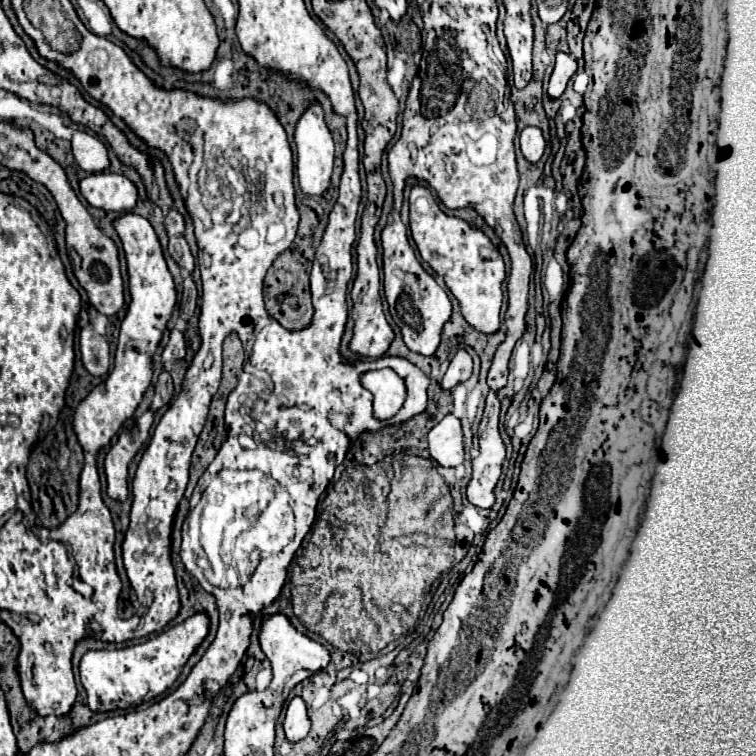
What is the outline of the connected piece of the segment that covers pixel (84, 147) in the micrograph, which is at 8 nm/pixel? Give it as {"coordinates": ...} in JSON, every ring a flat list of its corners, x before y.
{"coordinates":[[79,132,71,138,71,150,85,172,101,172,109,166,105,144,87,132]]}

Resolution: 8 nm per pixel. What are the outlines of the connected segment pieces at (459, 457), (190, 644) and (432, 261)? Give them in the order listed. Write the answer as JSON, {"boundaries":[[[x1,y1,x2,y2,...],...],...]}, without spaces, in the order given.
{"boundaries":[[[448,414,439,422,427,436,429,440,429,454,433,460,437,460,445,468,453,468,463,464,465,452,463,452,463,430,461,420,452,414]],[[197,612,185,622,165,630,163,634,129,648,89,650,79,664,81,684,87,690,87,702,93,712,133,710,147,700,161,696,181,674,187,660,195,654,209,632,209,616]],[[413,186,409,196,411,206,411,232,417,242,419,254,429,266,443,276,447,288,461,304,463,318,483,334,493,334,501,326,501,304,503,304,503,282,505,264,499,250,491,240,465,220,447,216,433,194,425,186]]]}

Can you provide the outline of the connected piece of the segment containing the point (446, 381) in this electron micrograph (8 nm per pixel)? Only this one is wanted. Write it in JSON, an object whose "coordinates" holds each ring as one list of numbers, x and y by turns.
{"coordinates":[[459,350,449,364,449,370,441,380,441,386,457,386,459,382,465,382,471,376,471,368,473,368,471,356,465,350]]}

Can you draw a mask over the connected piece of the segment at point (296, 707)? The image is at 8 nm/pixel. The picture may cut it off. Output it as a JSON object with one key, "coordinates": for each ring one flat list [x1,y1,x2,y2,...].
{"coordinates":[[293,698,289,702,283,728,285,728,285,736,291,742,299,742,299,740,303,740,307,736,307,732,309,732,309,718,307,718,305,702,301,698]]}

